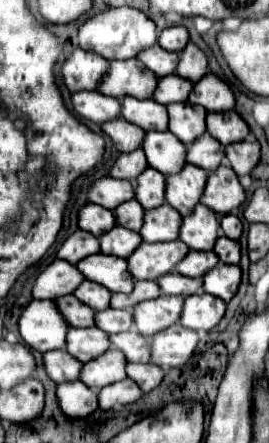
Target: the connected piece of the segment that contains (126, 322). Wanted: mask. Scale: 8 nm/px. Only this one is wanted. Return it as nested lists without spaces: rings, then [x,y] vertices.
[[[105,309],[105,311],[97,311],[95,313],[95,325],[103,331],[111,333],[121,333],[121,331],[129,331],[133,327],[133,317],[129,309]]]

